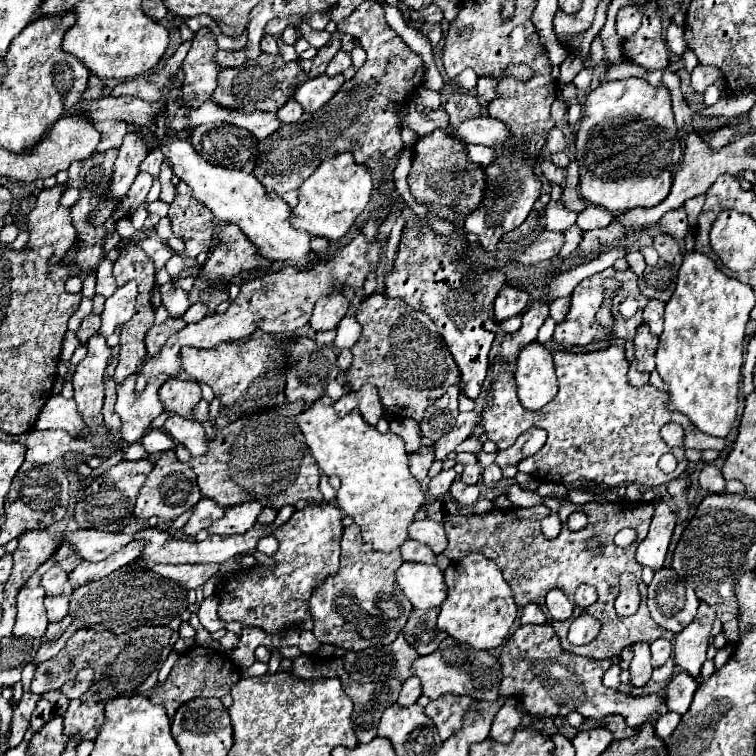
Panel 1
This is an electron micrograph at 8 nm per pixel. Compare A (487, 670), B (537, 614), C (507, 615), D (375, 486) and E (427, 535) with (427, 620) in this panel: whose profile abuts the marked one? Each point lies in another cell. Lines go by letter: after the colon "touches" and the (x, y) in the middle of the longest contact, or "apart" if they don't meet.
A: touches (436, 648)
B: apart
C: touches (439, 628)
D: apart
E: apart

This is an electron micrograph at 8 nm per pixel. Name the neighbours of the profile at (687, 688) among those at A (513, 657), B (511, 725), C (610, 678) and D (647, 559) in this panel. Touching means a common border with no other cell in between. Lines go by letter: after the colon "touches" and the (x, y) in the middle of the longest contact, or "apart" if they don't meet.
A: touches (666, 704)
B: apart
C: apart
D: apart

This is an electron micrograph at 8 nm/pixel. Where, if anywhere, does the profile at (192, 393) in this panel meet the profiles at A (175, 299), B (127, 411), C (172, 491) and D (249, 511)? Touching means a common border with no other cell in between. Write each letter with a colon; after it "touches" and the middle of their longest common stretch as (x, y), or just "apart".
A: apart
B: touches (158, 394)
C: apart
D: apart

